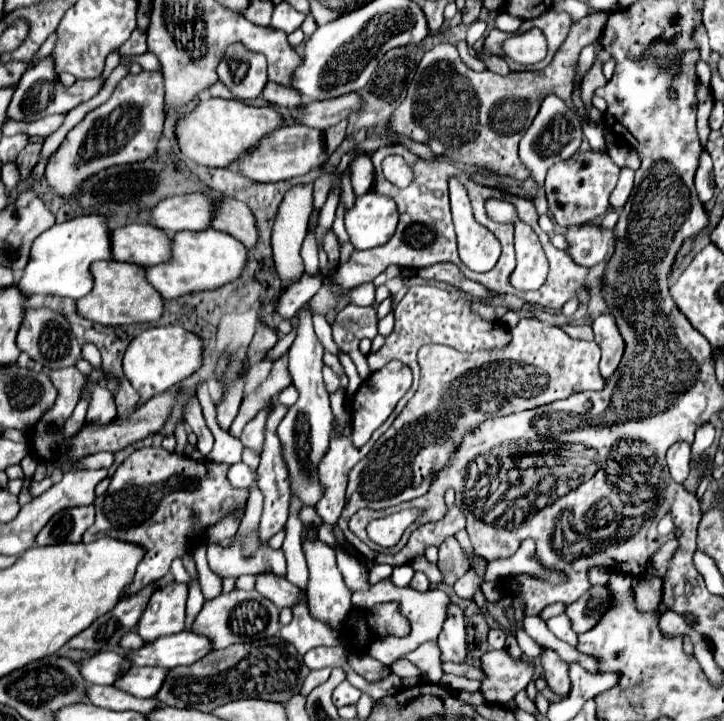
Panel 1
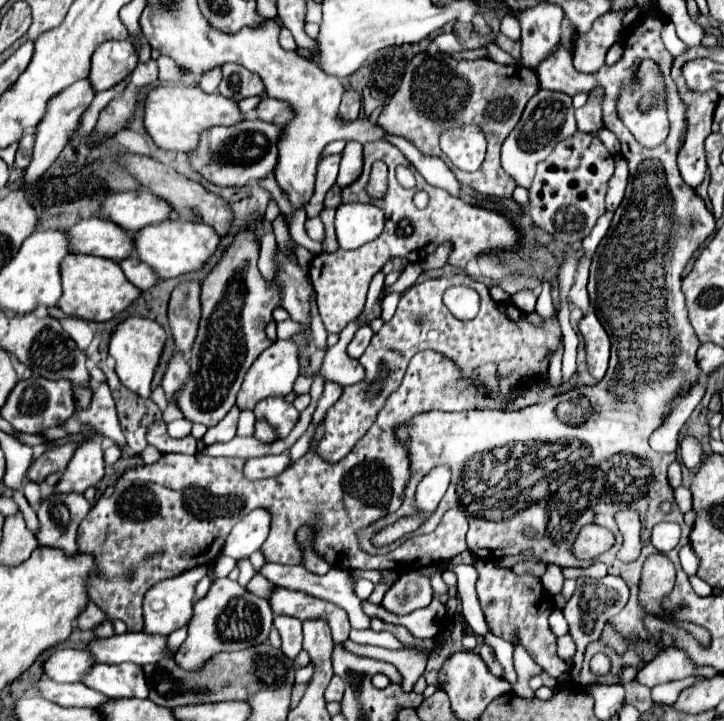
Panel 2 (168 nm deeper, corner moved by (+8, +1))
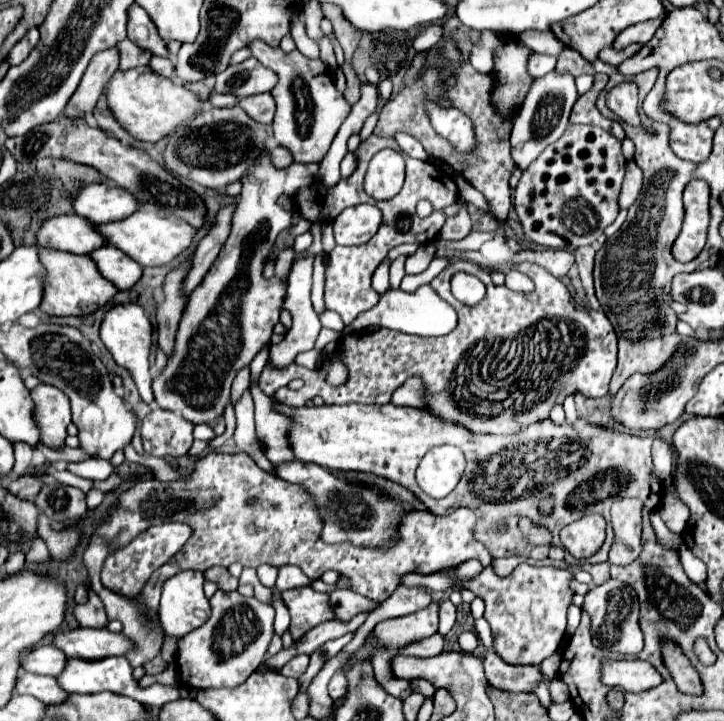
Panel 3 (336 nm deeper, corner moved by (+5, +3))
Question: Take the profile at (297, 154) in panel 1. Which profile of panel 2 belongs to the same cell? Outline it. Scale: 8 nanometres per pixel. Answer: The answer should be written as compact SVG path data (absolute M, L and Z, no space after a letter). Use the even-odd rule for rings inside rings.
M245 119L233 127L211 127L201 135L199 147L191 153L189 163L207 181L219 187L239 187L249 181L259 181L269 177L277 167L279 159L277 143L281 133L283 133L281 127L265 123L261 119L255 121Z

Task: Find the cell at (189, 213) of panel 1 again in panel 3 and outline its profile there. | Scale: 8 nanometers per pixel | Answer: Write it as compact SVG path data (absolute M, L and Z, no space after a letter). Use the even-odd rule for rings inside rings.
M114 183L84 185L72 201L74 213L92 223L126 219L136 211L136 205L136 197Z

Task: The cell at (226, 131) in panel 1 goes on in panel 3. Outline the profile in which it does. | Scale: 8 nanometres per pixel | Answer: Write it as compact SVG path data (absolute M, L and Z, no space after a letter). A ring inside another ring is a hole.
M150 67L128 69L128 71L118 69L110 77L104 93L106 93L108 109L114 115L114 119L134 139L152 141L152 143L160 141L164 135L172 133L174 127L178 127L180 123L186 123L188 119L196 117L204 109L204 103L198 99L198 95L194 95L186 87L170 81L168 77L154 73Z

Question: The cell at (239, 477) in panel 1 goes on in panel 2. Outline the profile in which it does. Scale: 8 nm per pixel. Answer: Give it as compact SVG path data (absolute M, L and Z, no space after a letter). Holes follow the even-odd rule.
M289 453L271 455L271 457L253 457L245 461L245 479L265 479L277 477L289 465Z

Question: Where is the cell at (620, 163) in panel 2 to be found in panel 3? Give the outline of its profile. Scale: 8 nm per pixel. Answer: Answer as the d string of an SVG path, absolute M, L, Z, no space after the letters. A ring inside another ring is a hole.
M630 161L626 165L626 177L624 177L624 183L622 183L622 193L620 193L620 207L622 209L628 209L638 199L642 185L644 185L642 171L634 161Z

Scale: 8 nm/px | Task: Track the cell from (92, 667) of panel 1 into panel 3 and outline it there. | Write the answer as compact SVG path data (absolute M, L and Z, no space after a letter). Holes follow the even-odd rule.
M54 645L36 647L20 655L20 667L24 667L24 671L38 673L38 675L52 675L52 677L56 677L64 669L64 661L66 655Z

